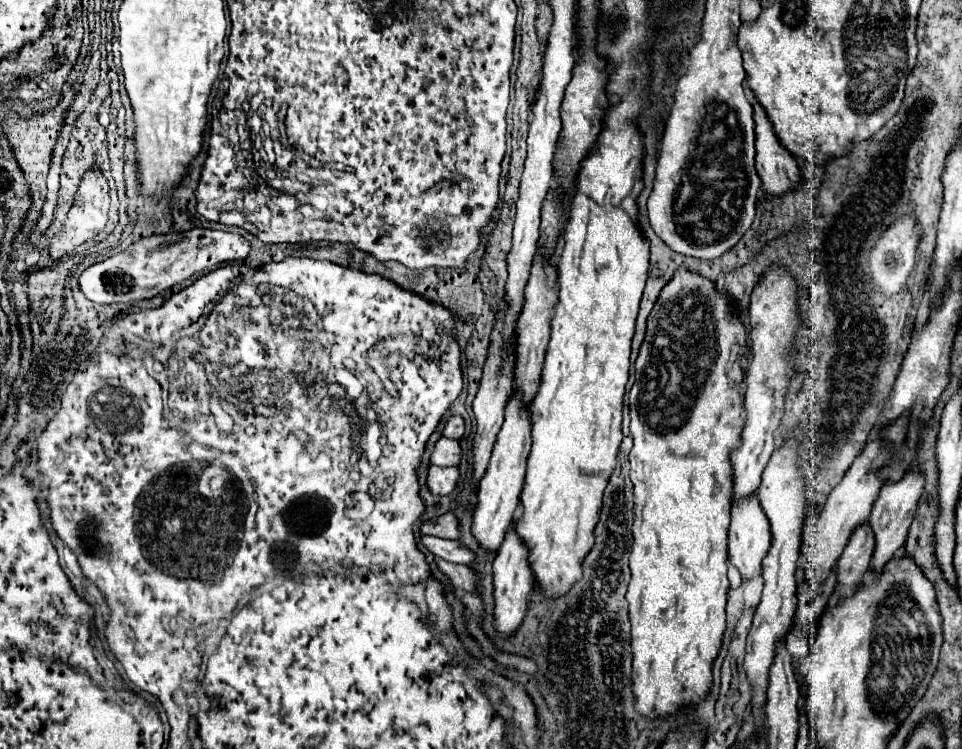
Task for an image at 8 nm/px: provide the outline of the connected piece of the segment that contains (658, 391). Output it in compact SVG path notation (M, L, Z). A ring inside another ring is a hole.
M678 268L678 272L674 272L674 276L668 280L668 284L660 290L660 296L658 300L654 302L654 308L646 320L646 334L644 334L644 340L640 344L640 350L638 350L638 358L636 358L636 380L634 380L634 386L630 390L630 416L632 416L632 422L630 422L630 434L634 438L634 446L632 446L632 452L630 452L630 478L632 478L632 484L634 484L634 526L632 526L632 534L634 534L634 544L632 544L632 552L630 552L630 570L632 570L632 580L630 580L630 586L628 586L628 592L626 592L626 600L628 600L628 610L630 610L630 622L632 622L632 654L634 654L634 668L632 668L632 680L634 680L634 696L636 696L636 710L648 718L660 718L660 716L666 716L670 712L676 712L680 706L688 706L692 702L698 702L706 696L708 688L710 688L710 680L712 680L712 660L716 658L718 650L720 650L720 644L722 644L722 634L724 634L724 628L726 628L726 594L728 594L728 576L726 576L726 536L728 536L728 556L732 560L732 564L740 570L742 578L754 578L760 574L760 562L762 558L766 556L768 548L770 548L770 524L768 524L768 518L766 514L762 512L762 506L756 498L756 492L754 496L746 496L746 500L742 500L742 504L730 504L730 492L734 490L734 470L732 470L732 464L730 464L730 456L736 448L742 446L742 428L746 424L746 408L744 408L744 396L740 392L740 384L744 382L746 378L746 372L744 372L744 358L746 358L746 352L748 352L748 324L746 320L736 312L732 300L728 300L728 294L724 294L722 290L716 288L716 284L712 280L706 280L702 276L698 276L698 272L690 272L688 268Z

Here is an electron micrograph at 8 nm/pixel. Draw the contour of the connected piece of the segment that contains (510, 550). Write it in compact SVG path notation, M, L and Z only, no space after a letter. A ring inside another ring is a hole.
M516 518L510 522L510 528L508 528L504 542L502 542L502 548L498 550L498 556L494 560L492 572L494 572L494 598L496 598L494 624L502 636L508 636L520 626L520 622L526 614L526 604L528 604L526 598L530 596L532 586L534 586L534 576L532 576L530 562L528 562L528 548L516 532Z

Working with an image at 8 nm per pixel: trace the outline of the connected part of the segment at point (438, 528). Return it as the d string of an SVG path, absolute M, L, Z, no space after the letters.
M446 512L430 522L424 522L422 526L422 534L432 534L438 538L452 538L452 540L460 540L462 530L460 530L460 522L452 512Z

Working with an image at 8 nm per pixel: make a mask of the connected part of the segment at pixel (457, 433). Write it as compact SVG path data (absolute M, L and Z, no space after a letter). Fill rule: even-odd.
M452 416L452 418L448 418L448 422L446 422L442 434L444 434L446 438L460 440L460 438L464 438L464 432L466 432L466 426L464 426L462 416Z

